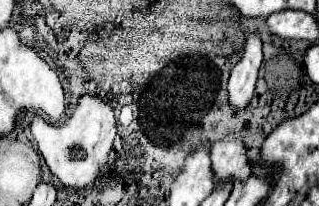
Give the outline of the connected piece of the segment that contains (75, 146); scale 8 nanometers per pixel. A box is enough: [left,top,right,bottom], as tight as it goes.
[29,94,117,188]

